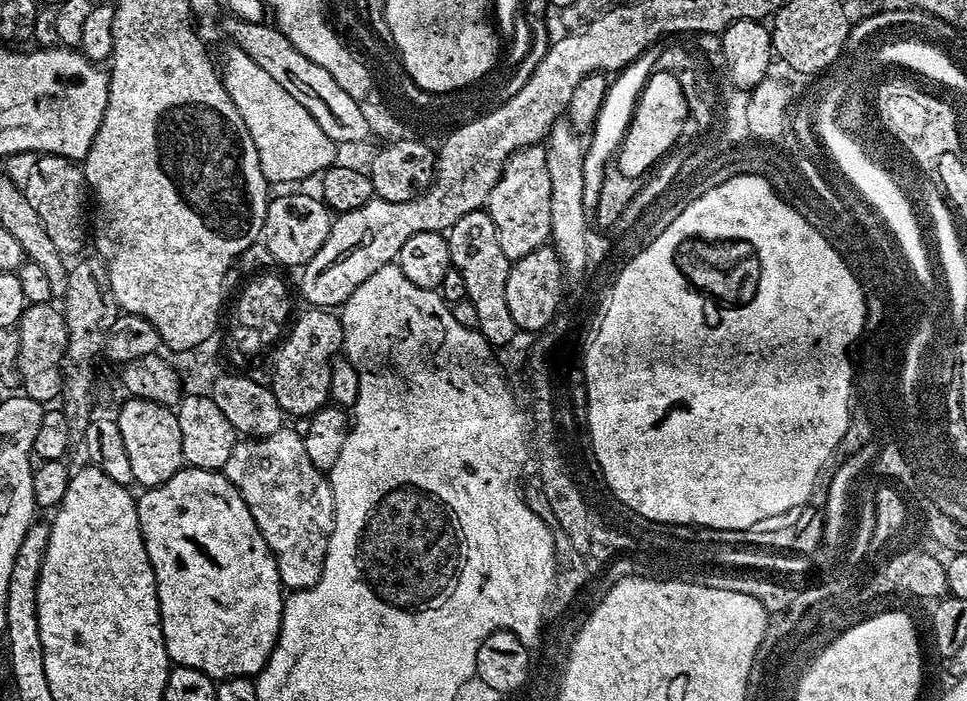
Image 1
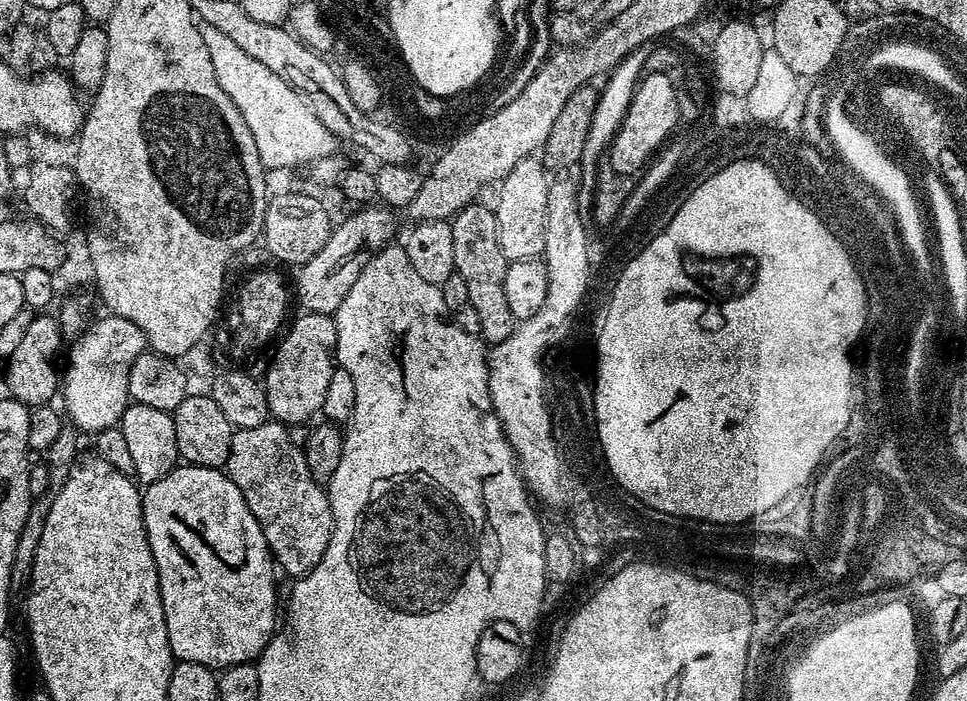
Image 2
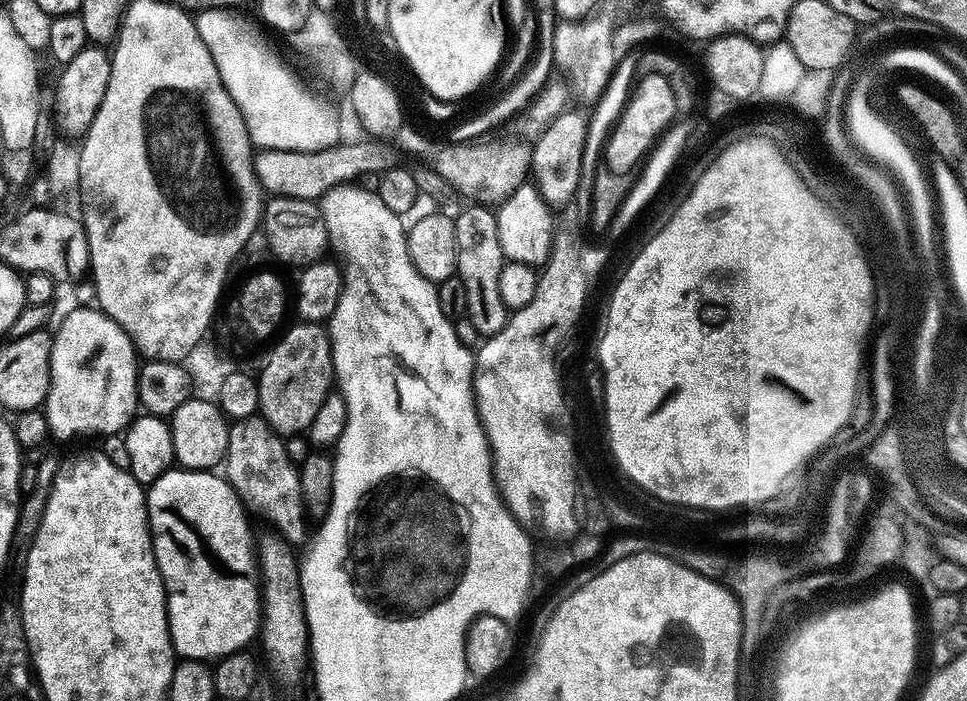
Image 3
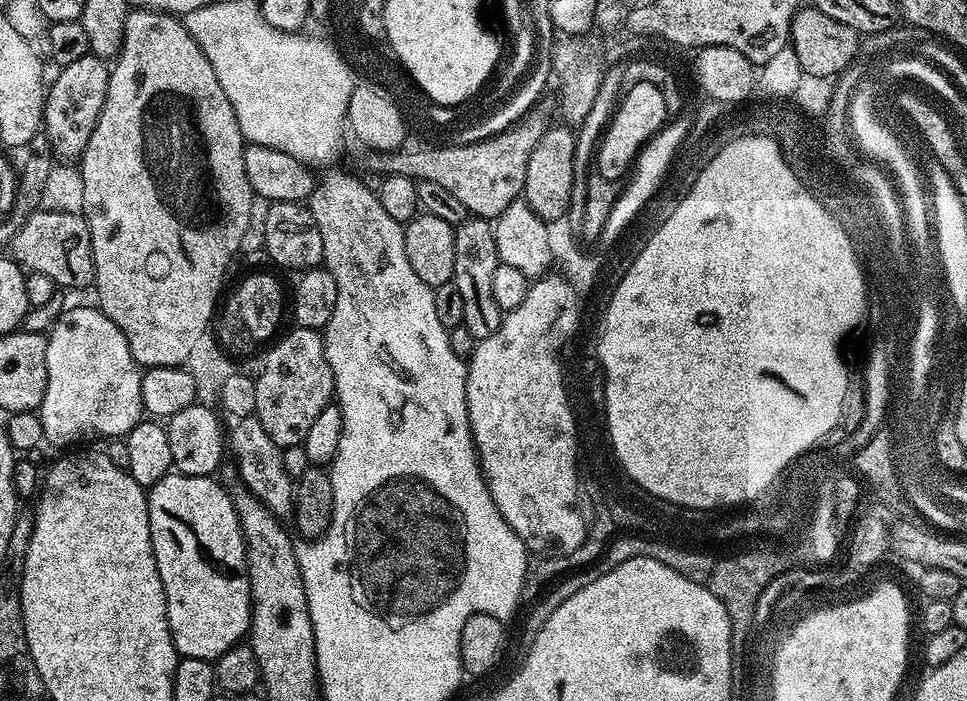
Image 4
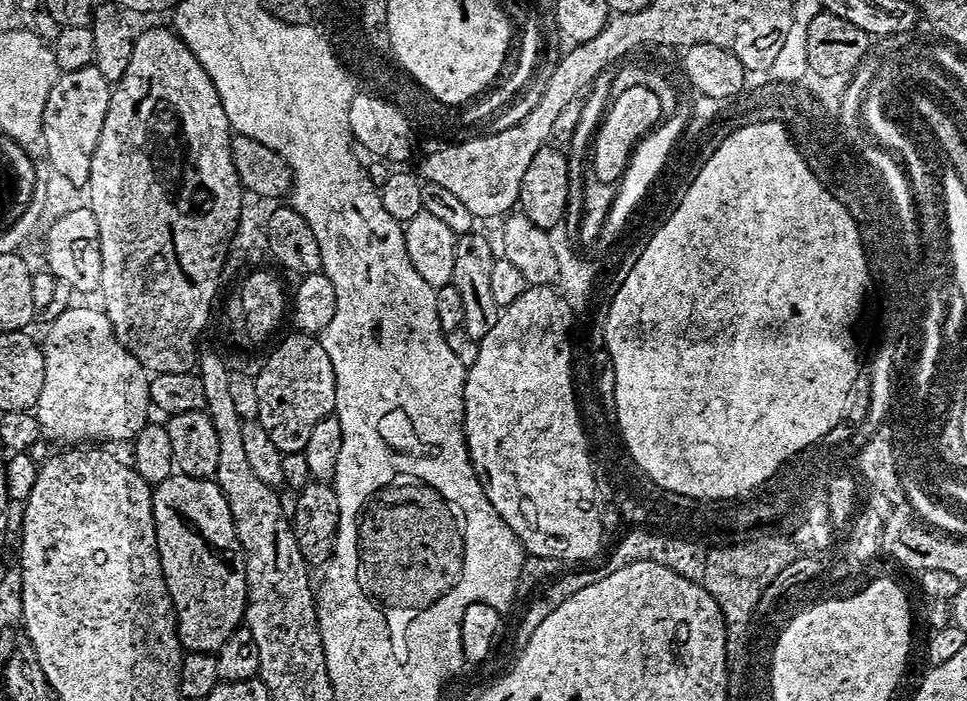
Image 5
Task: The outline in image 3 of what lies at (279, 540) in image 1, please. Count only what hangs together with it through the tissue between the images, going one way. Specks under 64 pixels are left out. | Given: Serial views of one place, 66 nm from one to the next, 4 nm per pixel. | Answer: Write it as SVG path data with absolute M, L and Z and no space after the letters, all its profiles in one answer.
M255 414L244 420L229 423L228 452L224 455L222 472L234 491L240 495L240 501L244 503L244 507L249 513L257 512L262 519L269 520L277 528L273 529L287 540L289 545L296 546L296 544L305 543L304 516L306 517L306 509L304 495L300 489L300 473L297 465L293 464L292 459L286 454L286 446L280 433L275 432L263 416Z

